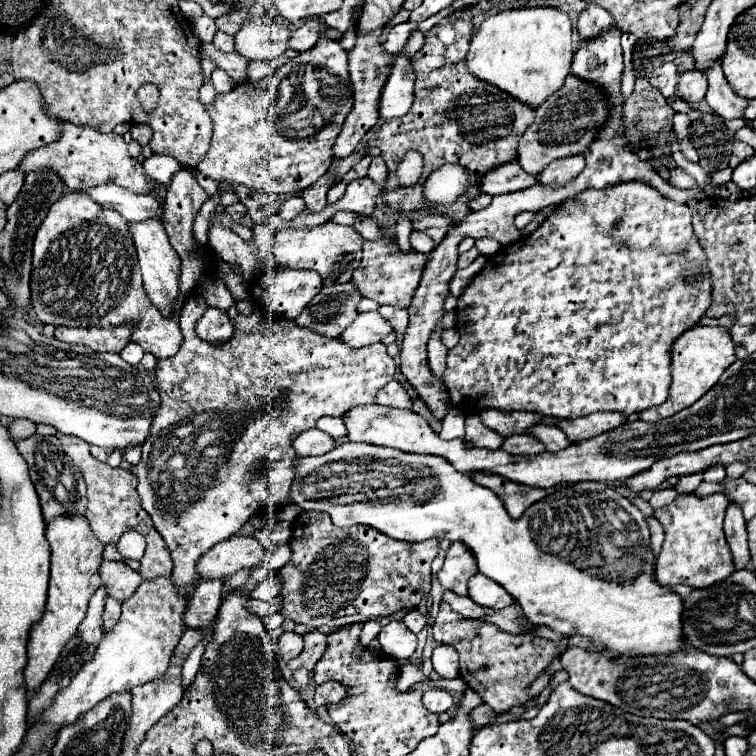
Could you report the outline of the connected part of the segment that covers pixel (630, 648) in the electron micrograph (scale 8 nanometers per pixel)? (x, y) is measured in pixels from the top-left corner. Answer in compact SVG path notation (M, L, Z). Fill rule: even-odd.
M347 441L321 457L297 459L291 483L291 503L305 511L329 513L337 527L367 525L399 541L419 543L433 537L461 541L473 553L477 569L503 585L533 625L545 625L565 637L585 635L593 639L595 647L605 645L607 651L619 655L669 655L681 651L685 645L681 637L683 601L677 593L653 579L647 515L607 483L573 483L567 489L555 491L551 497L533 503L519 519L503 519L501 499L493 491L477 485L469 475L457 473L443 457L413 455L401 453L399 449ZM355 471L361 473L361 481L357 481L361 487L357 487L357 493ZM617 509L623 509L633 517L631 527L625 525L625 531L619 535L615 535L617 529L609 521Z

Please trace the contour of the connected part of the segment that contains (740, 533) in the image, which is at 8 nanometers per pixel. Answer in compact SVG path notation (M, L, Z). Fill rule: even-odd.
M729 501L727 515L725 515L725 535L727 543L731 547L735 567L745 569L749 563L749 549L747 549L747 531L745 531L745 519L741 513L741 507L733 501Z

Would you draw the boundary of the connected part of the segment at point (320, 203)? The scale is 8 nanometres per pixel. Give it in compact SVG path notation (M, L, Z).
M323 175L309 191L303 193L309 211L321 211L327 205L327 191L335 185L335 181L337 179L333 179L333 175Z

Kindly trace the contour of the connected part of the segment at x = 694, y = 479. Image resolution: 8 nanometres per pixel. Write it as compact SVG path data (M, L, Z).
M701 471L699 473L693 473L693 475L683 475L683 477L679 477L679 483L675 485L675 489L679 493L693 493L701 481L703 481Z

